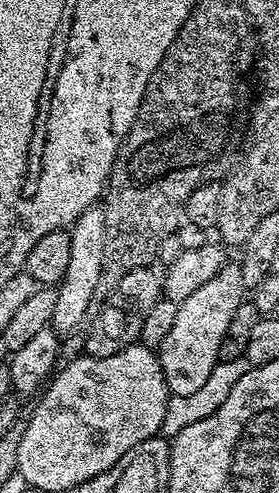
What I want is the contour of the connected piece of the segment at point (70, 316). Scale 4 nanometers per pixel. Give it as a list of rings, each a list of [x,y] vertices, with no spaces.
[[[91,206],[81,217],[77,217],[70,228],[69,269],[55,291],[55,304],[50,326],[59,333],[71,333],[79,322],[88,318],[92,310],[91,298],[100,290],[101,261],[105,257],[105,217],[98,206]]]

